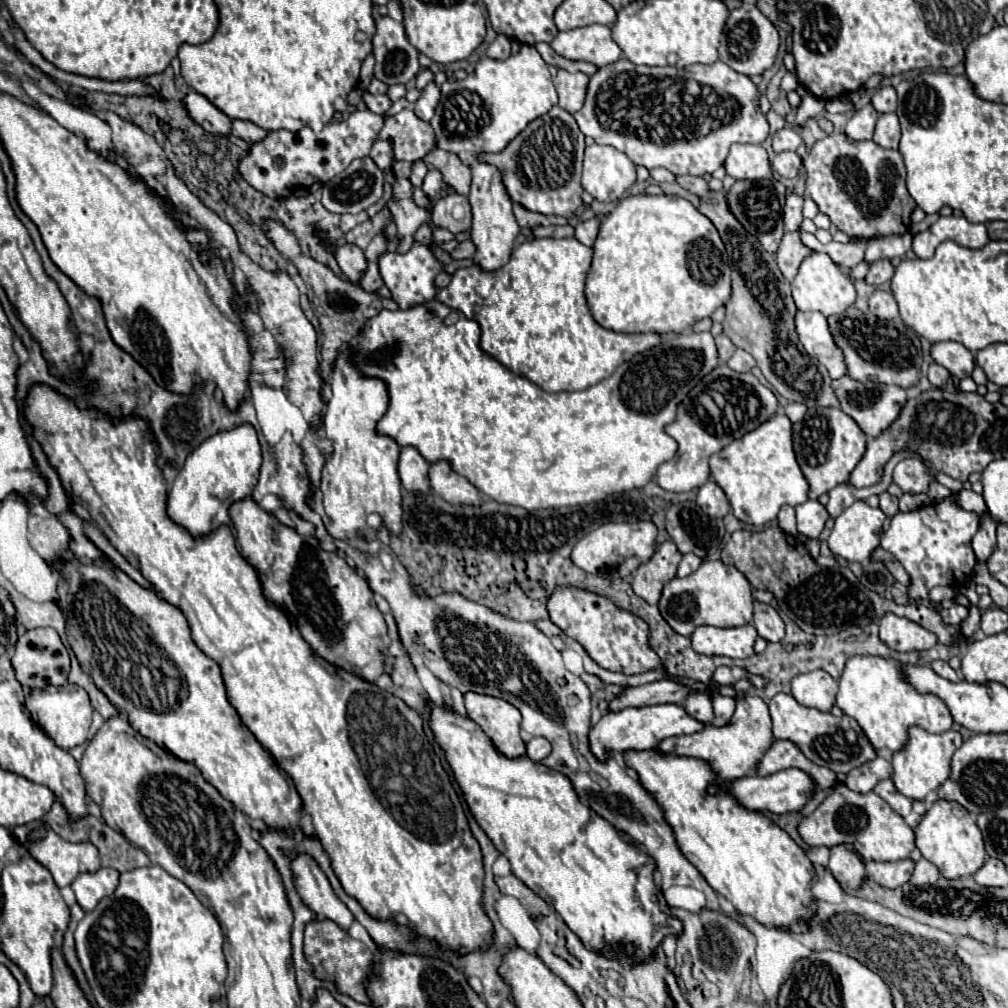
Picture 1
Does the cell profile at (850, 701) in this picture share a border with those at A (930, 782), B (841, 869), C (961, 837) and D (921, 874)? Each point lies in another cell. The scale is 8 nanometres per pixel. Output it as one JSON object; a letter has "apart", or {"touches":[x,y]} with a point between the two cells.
{"A":{"touches":[923,729]},"B":"apart","C":"apart","D":"apart"}

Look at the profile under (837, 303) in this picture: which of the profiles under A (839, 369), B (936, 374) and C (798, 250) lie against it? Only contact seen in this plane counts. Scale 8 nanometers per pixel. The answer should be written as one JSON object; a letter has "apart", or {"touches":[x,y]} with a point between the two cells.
{"A":{"touches":[814,310]},"B":"apart","C":{"touches":[799,267]}}

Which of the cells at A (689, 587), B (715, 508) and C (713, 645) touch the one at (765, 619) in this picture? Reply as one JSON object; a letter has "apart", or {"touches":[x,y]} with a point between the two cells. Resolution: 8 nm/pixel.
{"A":{"touches":[752,610]},"B":"apart","C":{"touches":[755,628]}}

